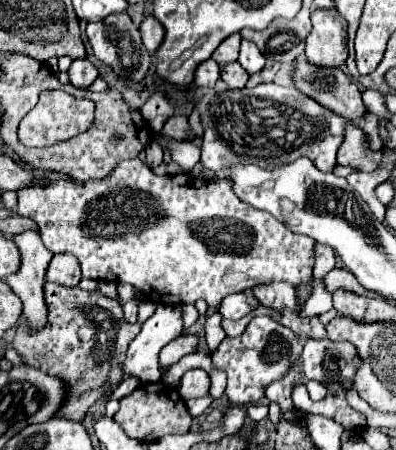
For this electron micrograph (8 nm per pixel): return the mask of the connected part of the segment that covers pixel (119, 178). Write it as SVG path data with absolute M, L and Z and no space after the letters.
M127 159L121 161L105 179L99 181L85 181L85 183L73 183L69 179L45 179L43 185L29 185L17 191L17 215L21 217L29 217L39 225L39 235L45 243L45 247L53 253L69 253L75 255L81 263L81 271L83 277L89 279L107 279L107 281L115 281L115 283L131 283L135 285L139 291L145 293L145 297L153 303L177 303L177 305L187 305L187 303L195 303L197 299L205 299L209 307L219 307L221 301L231 295L231 293L243 293L245 289L253 289L257 285L265 285L265 283L275 283L275 281L285 281L291 283L295 287L307 285L311 281L311 271L315 265L315 241L311 237L301 237L301 235L293 235L289 229L285 229L285 225L281 221L277 221L273 215L269 215L267 211L249 207L247 203L243 203L241 199L237 199L237 195L233 193L233 183L229 183L227 179L217 179L217 181L203 181L203 179L195 179L191 175L157 175L153 173L153 169L143 163L141 159Z

